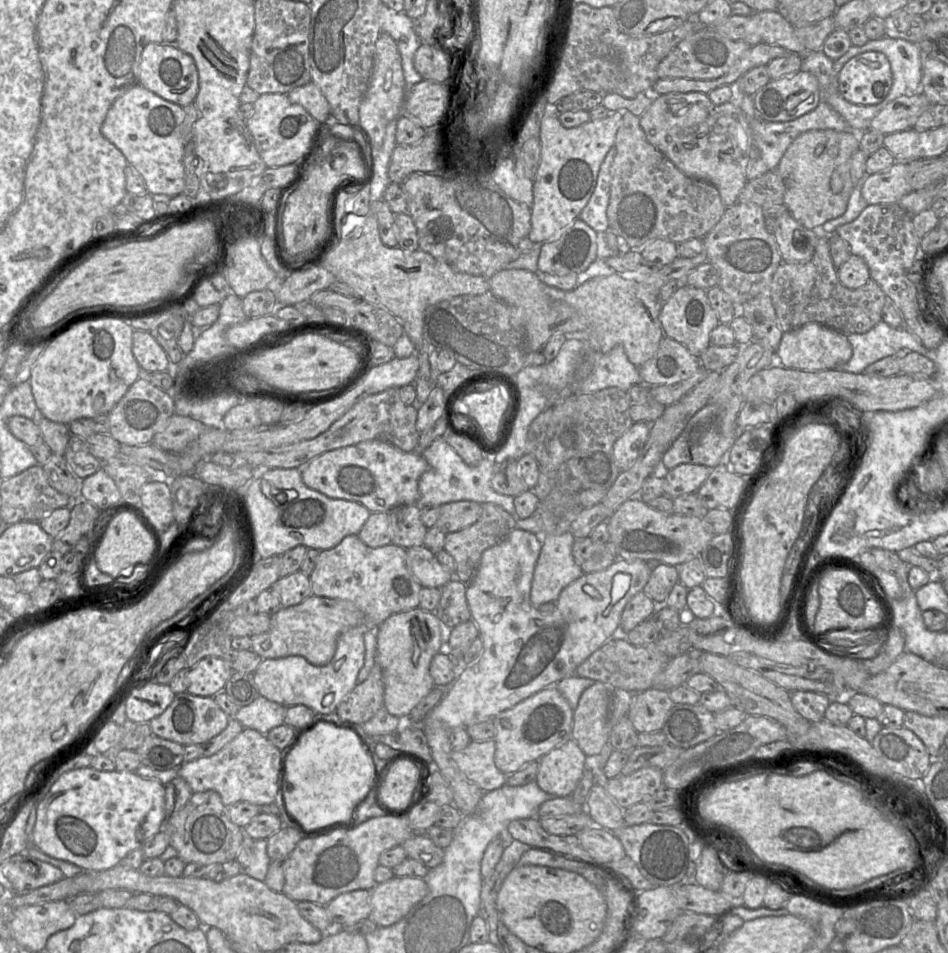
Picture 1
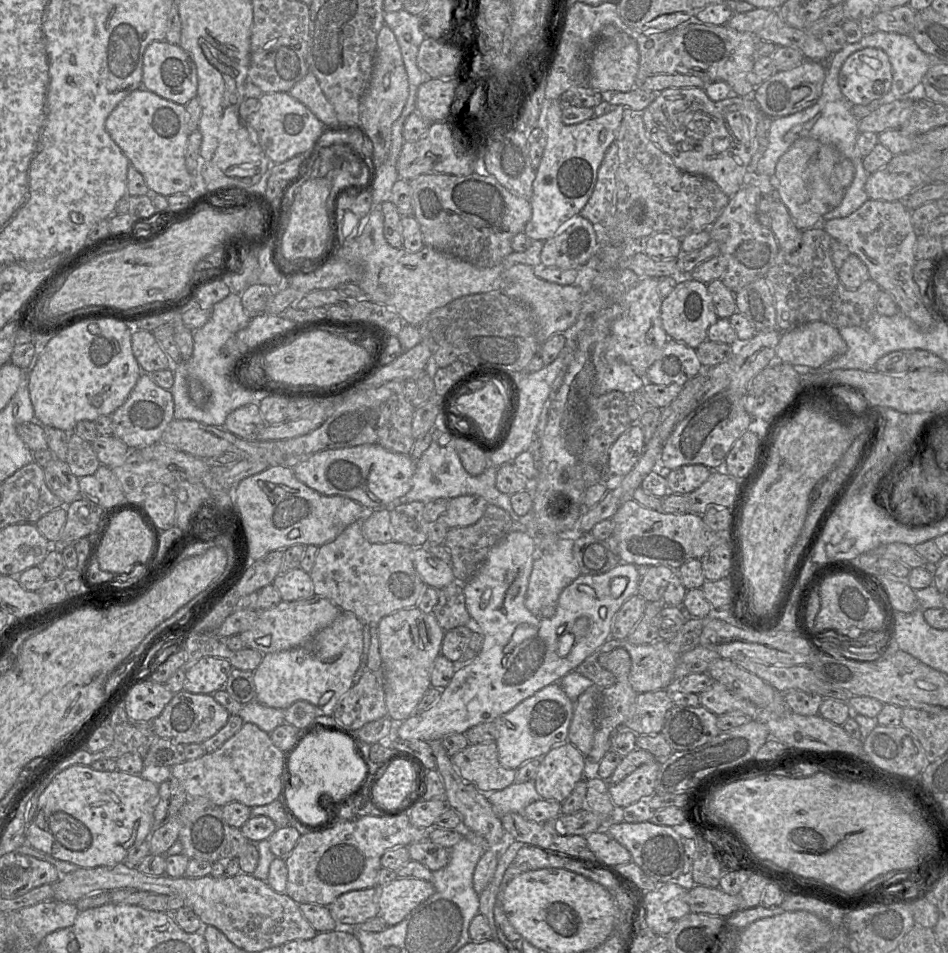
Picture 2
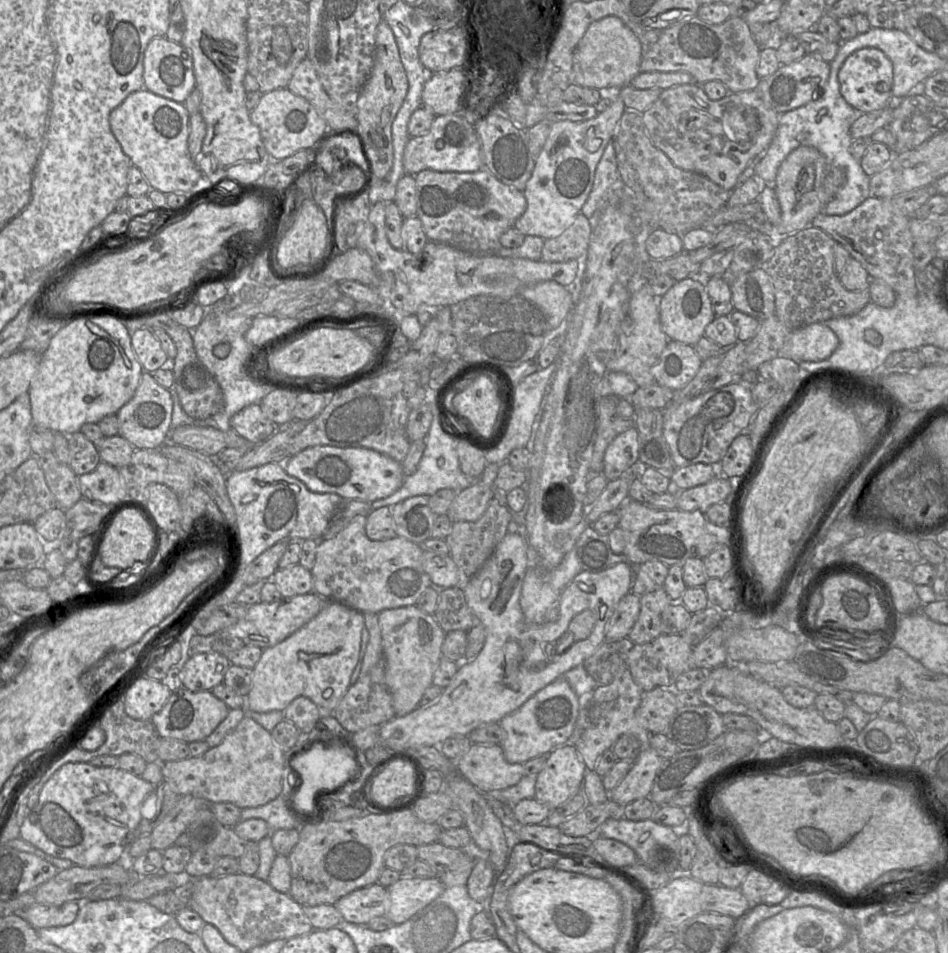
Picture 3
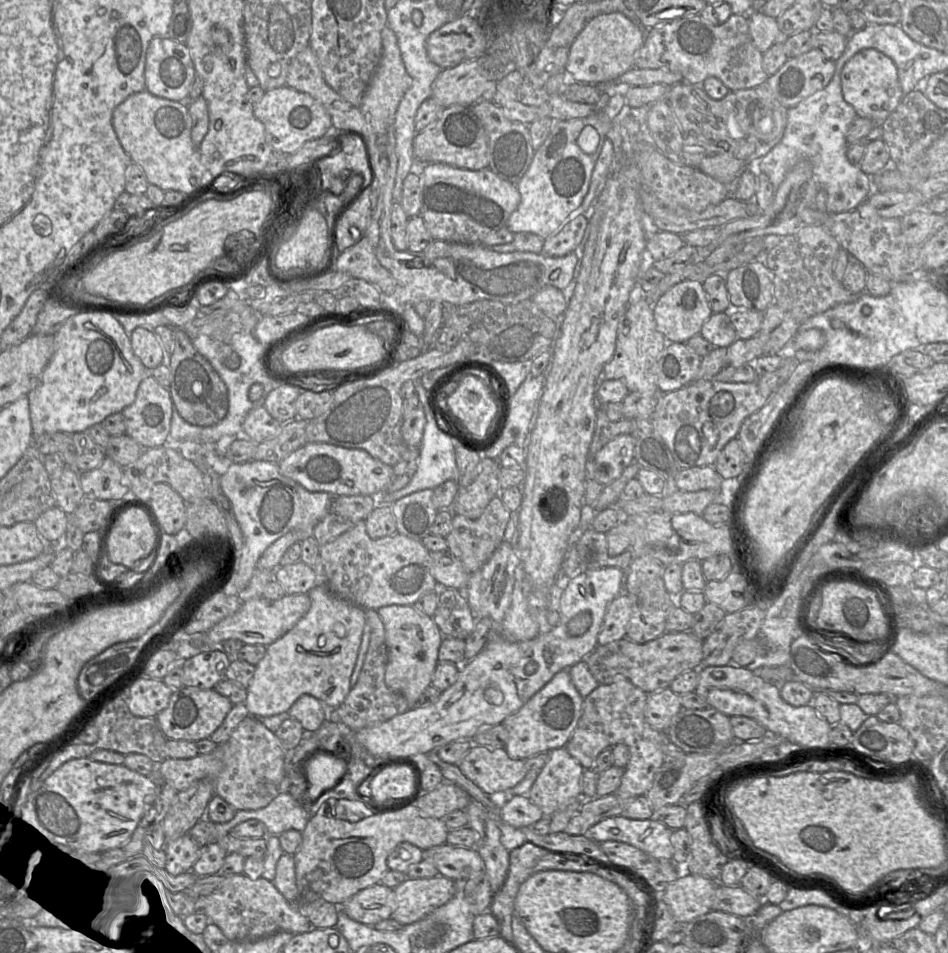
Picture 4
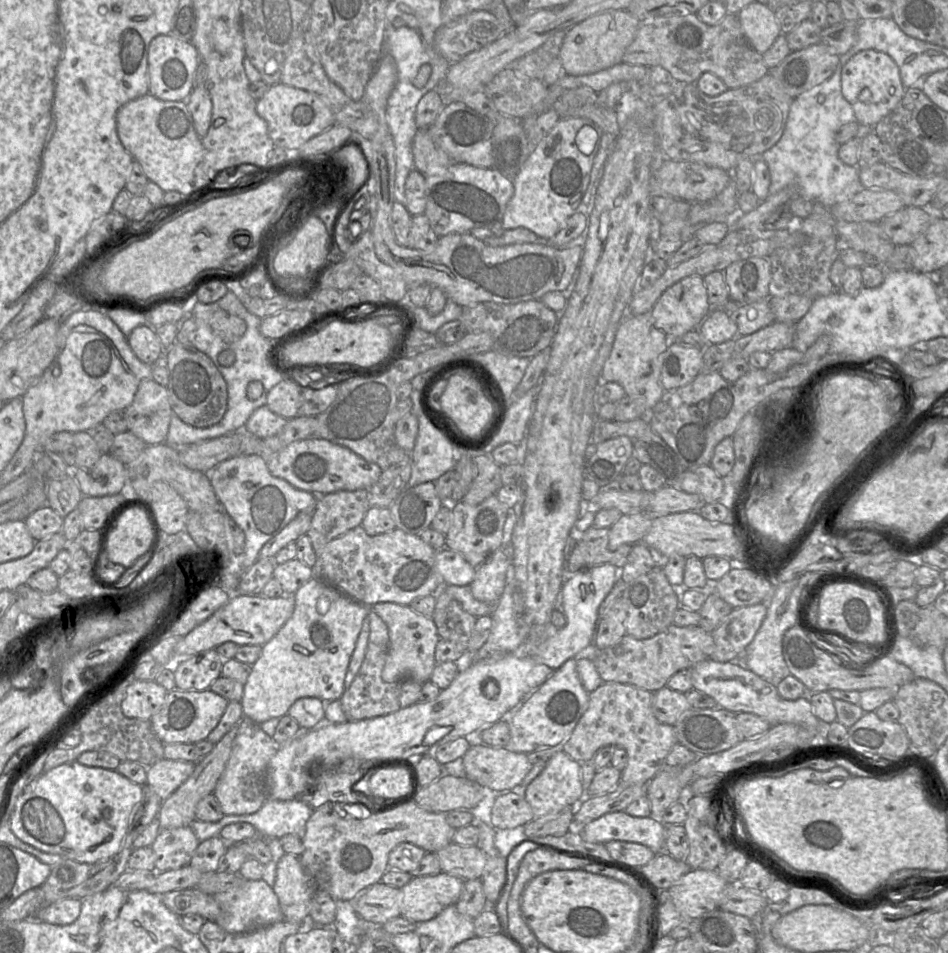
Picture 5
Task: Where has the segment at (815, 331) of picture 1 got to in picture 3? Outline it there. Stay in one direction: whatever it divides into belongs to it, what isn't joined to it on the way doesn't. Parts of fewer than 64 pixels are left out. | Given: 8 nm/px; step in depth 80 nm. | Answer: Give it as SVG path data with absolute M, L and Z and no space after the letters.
M816 322L790 330L778 357L791 359L797 364L803 361L819 362L829 358L838 345L835 333L824 323Z

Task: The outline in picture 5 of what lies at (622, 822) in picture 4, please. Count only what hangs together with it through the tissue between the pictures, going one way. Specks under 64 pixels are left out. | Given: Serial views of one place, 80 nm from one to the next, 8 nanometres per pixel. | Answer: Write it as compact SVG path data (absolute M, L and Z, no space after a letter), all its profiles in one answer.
M623 811L611 812L584 825L581 835L590 843L626 841L643 844L655 854L665 852L665 825L658 817L635 817Z

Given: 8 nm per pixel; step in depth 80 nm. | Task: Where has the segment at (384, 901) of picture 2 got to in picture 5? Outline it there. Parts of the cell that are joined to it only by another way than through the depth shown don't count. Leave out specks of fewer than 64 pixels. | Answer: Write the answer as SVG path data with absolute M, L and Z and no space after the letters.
M444 872L412 877L401 888L400 916L414 923L431 920L458 901L463 886L464 880Z

